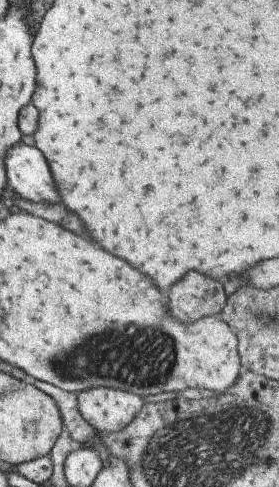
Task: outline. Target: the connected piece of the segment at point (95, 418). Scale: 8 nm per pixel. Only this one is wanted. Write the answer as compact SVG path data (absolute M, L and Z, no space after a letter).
M104 387L86 389L75 397L82 419L93 430L103 433L118 432L126 427L144 404L138 395Z

